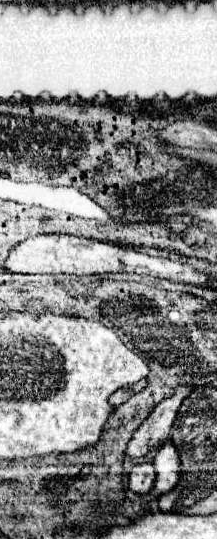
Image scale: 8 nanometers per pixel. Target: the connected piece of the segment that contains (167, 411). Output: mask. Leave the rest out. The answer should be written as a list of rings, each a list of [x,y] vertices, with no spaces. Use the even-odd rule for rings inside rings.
[[[178,385],[170,397],[160,401],[146,421],[132,435],[126,453],[132,457],[142,457],[150,451],[150,447],[162,445],[162,441],[170,439],[170,431],[180,409],[184,397],[192,391],[192,385]]]

